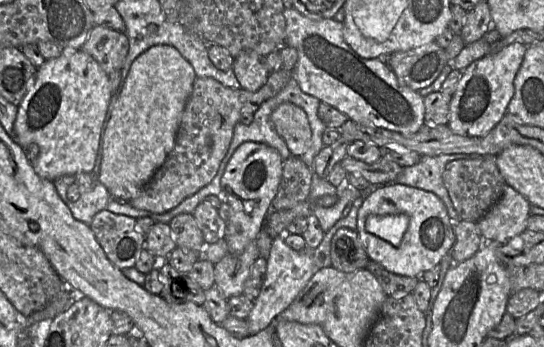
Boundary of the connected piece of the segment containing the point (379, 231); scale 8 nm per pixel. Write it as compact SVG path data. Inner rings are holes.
M406 214L370 215L366 219L366 231L376 237L399 247L409 226L409 217Z

